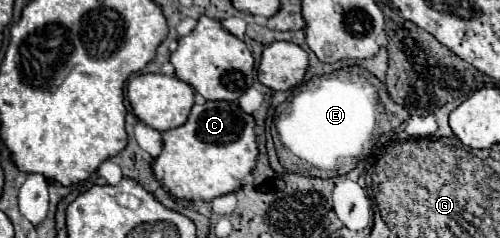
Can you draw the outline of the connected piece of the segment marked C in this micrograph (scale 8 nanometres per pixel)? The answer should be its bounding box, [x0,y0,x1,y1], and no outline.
[152,102,258,202]

